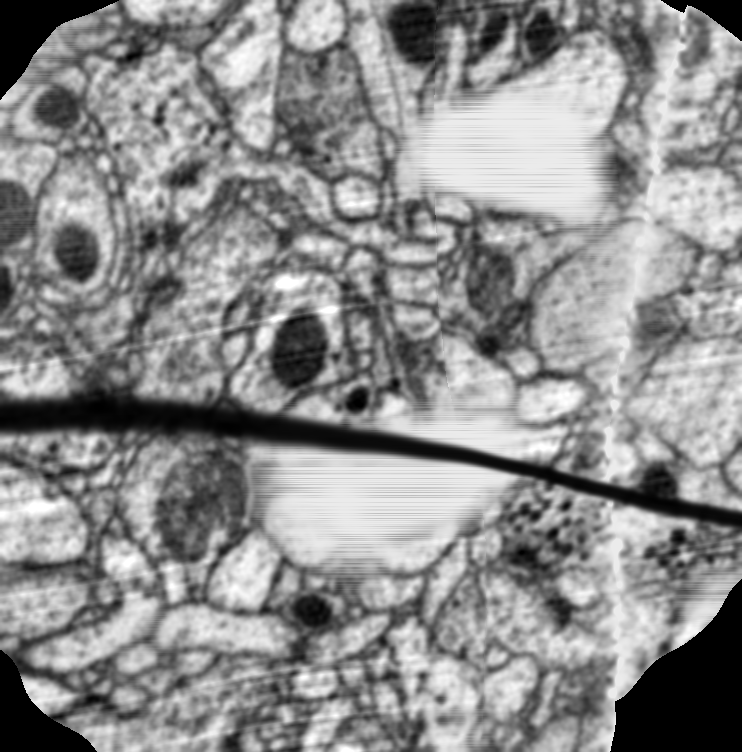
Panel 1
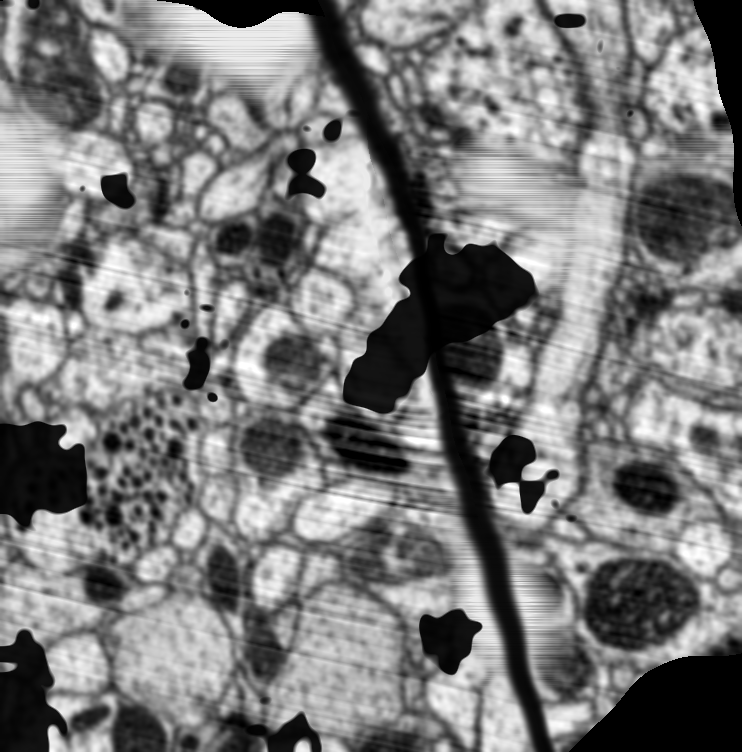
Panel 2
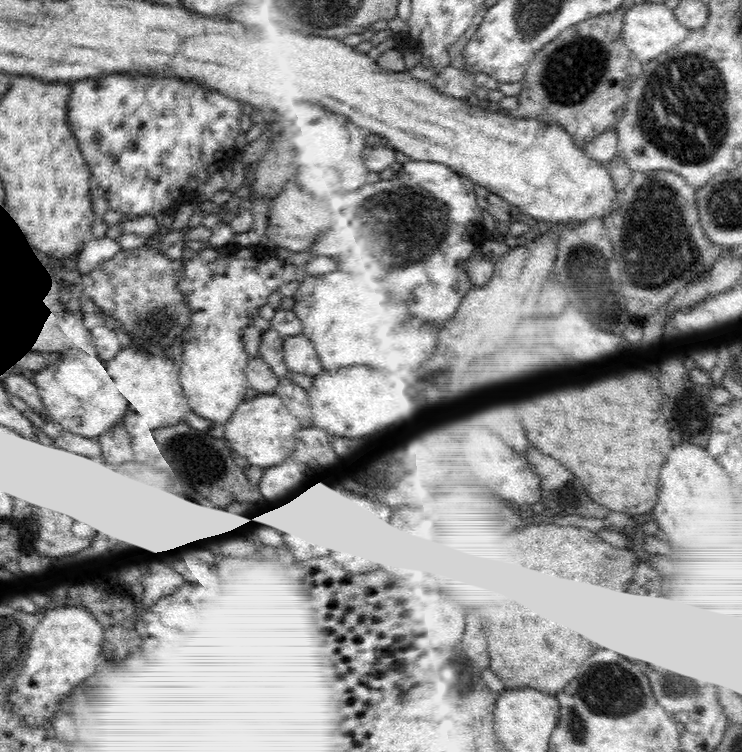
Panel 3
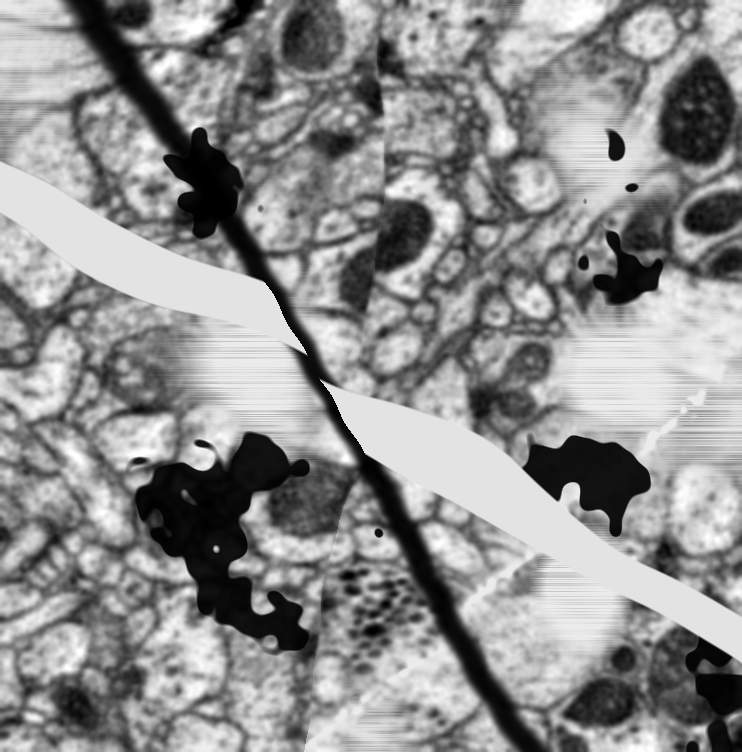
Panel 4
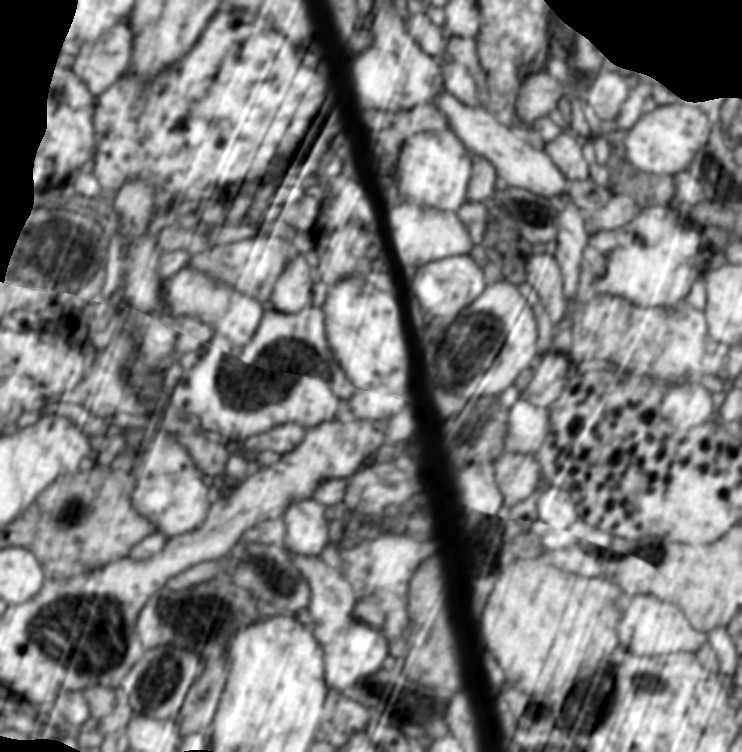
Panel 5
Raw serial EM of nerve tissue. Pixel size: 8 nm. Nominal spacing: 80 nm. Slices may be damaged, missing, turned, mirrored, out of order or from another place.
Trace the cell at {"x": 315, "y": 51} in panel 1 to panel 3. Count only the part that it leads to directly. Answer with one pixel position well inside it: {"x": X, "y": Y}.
{"x": 649, "y": 30}

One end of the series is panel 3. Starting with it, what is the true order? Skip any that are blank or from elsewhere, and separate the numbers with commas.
3, 2, 5, 4, 1

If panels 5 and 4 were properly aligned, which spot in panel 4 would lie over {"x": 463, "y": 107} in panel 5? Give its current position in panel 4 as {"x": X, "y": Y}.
{"x": 65, "y": 459}

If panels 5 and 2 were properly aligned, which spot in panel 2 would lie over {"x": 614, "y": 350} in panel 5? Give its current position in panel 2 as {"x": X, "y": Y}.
{"x": 153, "y": 376}

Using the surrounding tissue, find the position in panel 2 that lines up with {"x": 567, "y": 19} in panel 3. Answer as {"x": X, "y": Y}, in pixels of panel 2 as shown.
{"x": 698, "y": 468}

